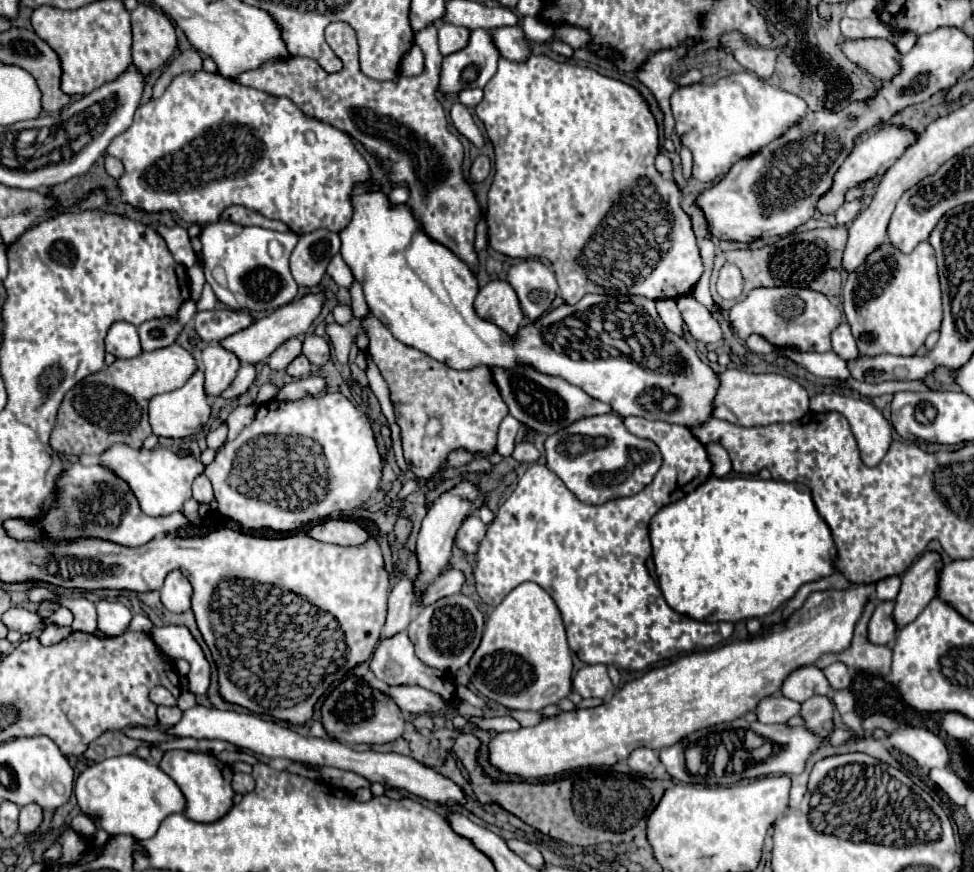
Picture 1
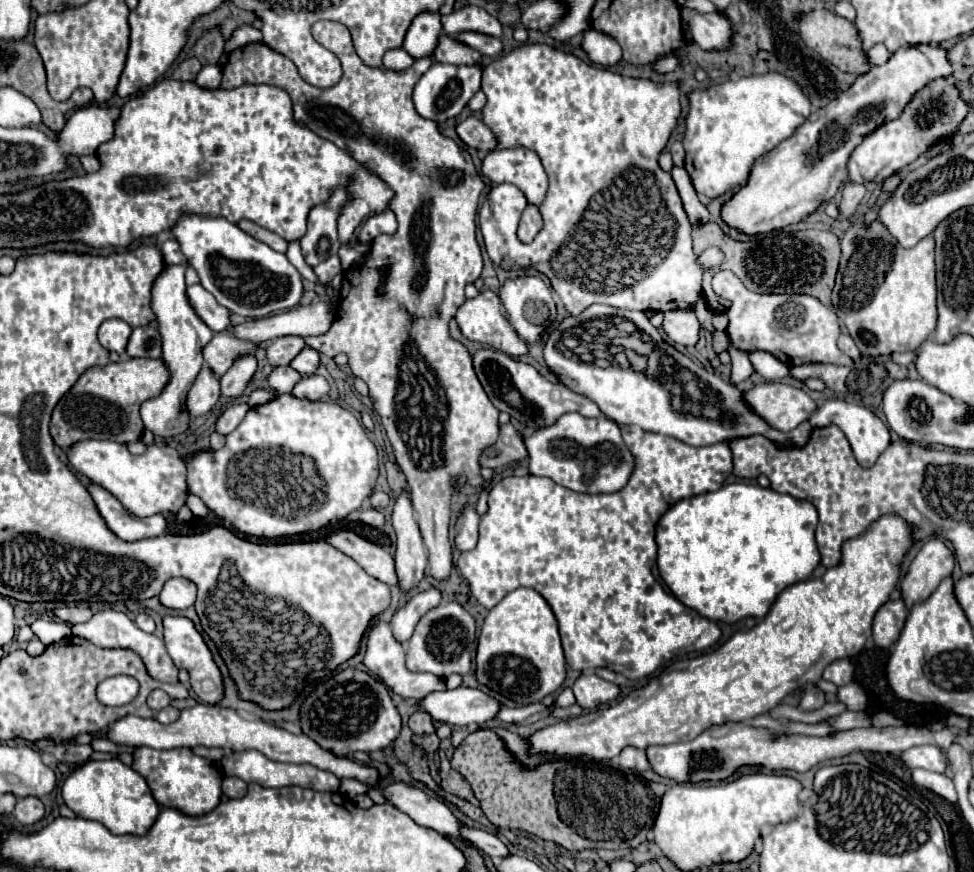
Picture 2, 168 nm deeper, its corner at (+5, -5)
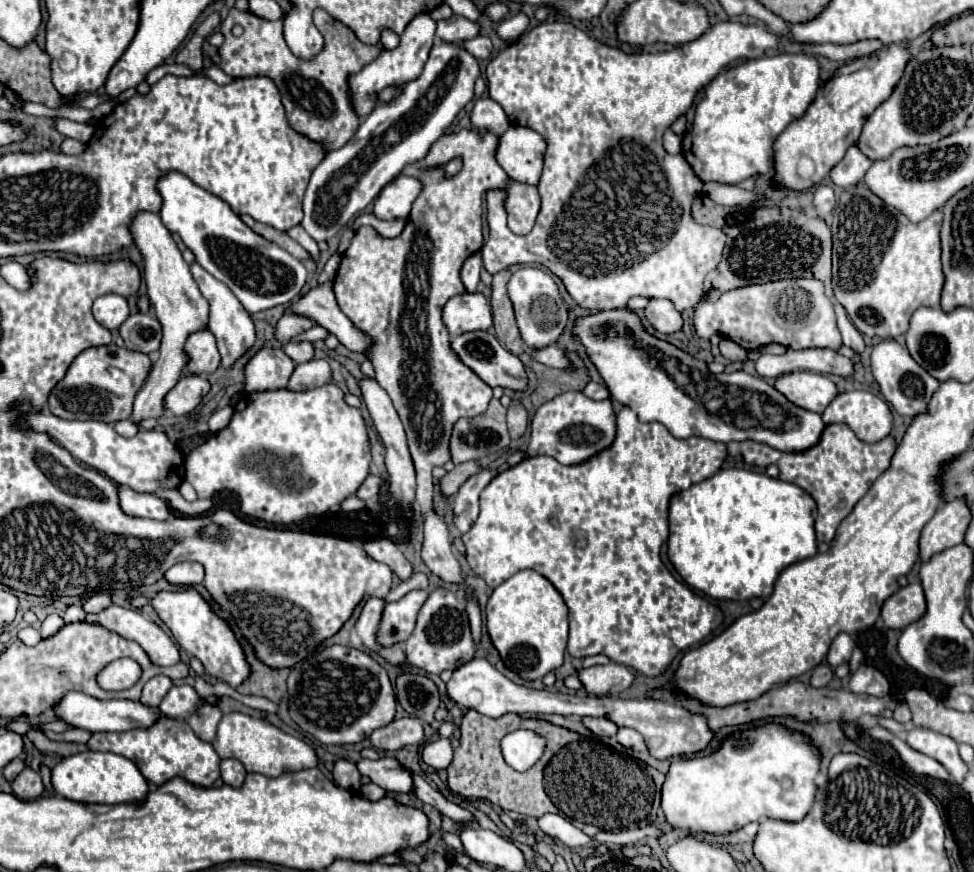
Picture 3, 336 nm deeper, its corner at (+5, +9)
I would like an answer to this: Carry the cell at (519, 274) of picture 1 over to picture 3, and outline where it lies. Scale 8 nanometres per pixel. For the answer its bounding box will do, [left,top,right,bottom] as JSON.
[507,266,567,348]

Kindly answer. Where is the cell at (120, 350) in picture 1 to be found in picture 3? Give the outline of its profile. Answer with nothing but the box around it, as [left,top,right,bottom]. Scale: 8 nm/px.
[93,294,129,330]

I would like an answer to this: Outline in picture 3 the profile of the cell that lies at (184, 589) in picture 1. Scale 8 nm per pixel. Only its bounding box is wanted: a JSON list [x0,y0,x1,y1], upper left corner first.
[165,562,203,586]

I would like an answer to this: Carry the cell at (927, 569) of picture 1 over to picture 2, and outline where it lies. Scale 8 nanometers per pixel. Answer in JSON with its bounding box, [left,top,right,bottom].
[901,538,955,606]

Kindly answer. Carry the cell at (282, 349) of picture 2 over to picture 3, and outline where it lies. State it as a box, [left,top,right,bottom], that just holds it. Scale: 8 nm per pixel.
[275,314,313,342]

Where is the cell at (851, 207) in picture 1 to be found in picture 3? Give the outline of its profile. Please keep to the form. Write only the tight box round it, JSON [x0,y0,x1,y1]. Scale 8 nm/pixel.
[829,146,871,190]

